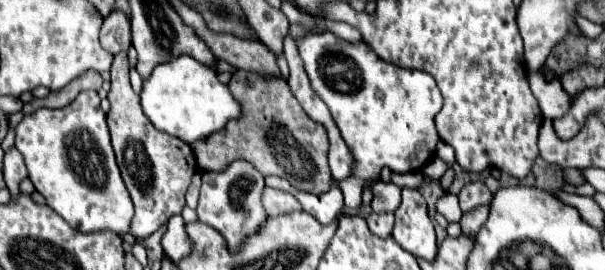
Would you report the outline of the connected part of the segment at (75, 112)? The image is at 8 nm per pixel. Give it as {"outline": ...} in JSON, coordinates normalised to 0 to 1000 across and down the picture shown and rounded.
{"outline":[[[139,333],[106,400],[66,400],[40,430],[26,467],[26,548],[40,578],[56,696],[119,844],[132,859],[212,859],[221,763],[188,593],[162,341]]]}

